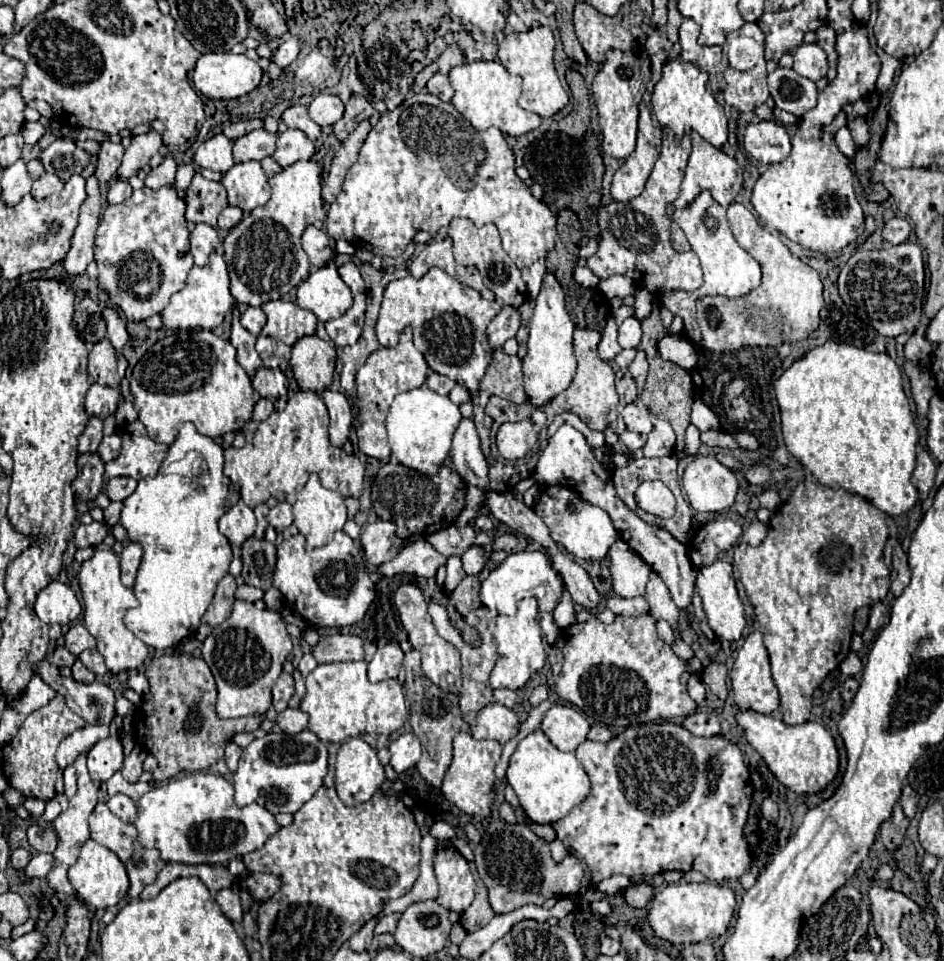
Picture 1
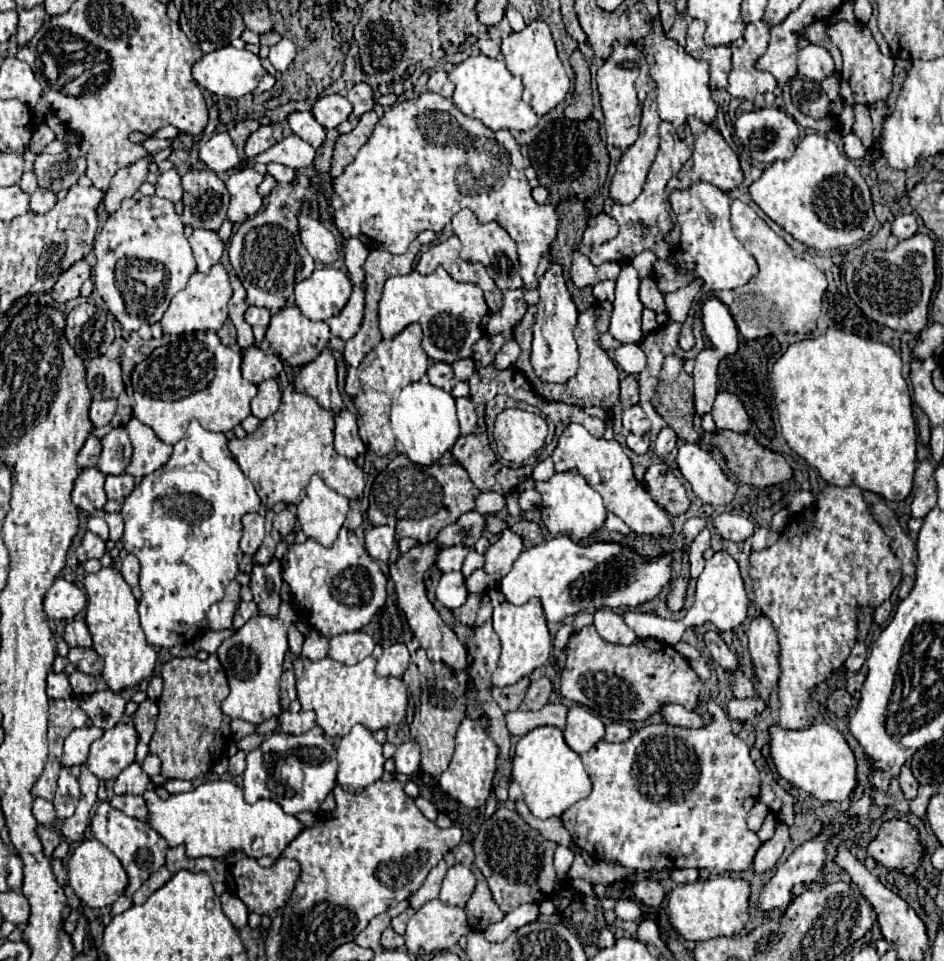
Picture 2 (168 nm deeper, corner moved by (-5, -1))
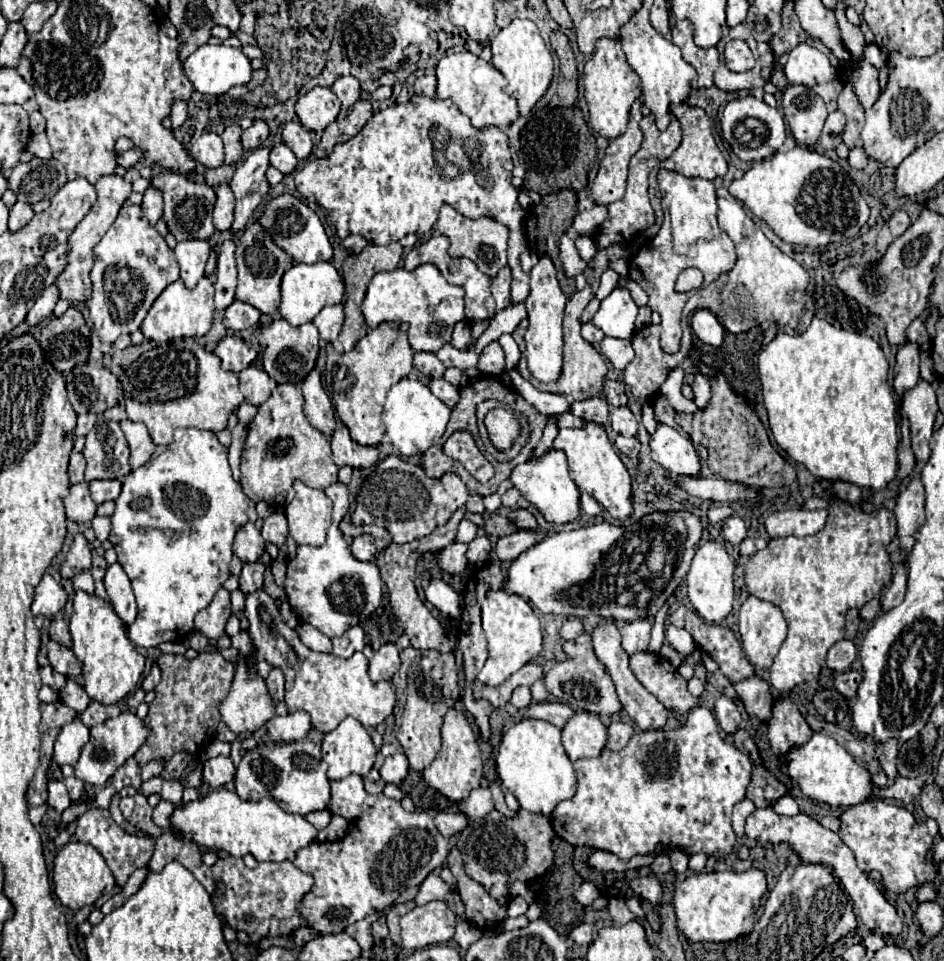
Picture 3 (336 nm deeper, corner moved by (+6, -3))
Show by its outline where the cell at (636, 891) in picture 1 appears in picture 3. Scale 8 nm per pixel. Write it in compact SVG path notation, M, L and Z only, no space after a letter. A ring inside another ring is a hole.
M644 876L644 878L634 878L630 882L634 894L638 894L640 898L646 898L652 904L660 904L662 900L662 886L654 876Z

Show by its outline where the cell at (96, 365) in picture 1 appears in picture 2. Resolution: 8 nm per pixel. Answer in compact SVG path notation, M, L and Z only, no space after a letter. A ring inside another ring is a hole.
M97 356L87 362L87 384L93 398L117 398L123 390L121 364L107 356Z

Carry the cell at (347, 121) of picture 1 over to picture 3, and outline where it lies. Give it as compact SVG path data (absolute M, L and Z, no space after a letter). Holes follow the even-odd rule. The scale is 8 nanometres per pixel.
M340 76L332 84L332 90L340 98L340 102L342 102L340 116L344 118L350 112L350 108L354 106L354 102L360 100L360 84L358 84L358 80L354 76Z

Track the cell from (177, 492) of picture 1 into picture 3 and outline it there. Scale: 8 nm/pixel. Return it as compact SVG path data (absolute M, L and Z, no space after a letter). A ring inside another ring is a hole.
M178 428L172 444L158 446L156 454L144 466L132 470L122 482L110 532L110 542L114 544L118 562L132 582L138 604L138 616L134 624L128 626L128 638L140 648L184 640L194 630L194 616L212 602L216 590L230 576L228 564L232 558L234 534L246 522L256 522L256 518L254 502L232 478L228 448L218 442L214 432Z

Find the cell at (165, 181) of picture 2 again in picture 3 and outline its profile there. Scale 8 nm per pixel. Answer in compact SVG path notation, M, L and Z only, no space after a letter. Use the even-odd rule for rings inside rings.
M150 186L144 192L144 200L142 200L142 212L148 216L148 222L154 226L160 216L162 216L162 192L156 190L154 186Z

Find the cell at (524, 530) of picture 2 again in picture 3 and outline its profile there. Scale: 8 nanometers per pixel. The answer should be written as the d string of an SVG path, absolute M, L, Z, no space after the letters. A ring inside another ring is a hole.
M512 508L510 510L510 514L508 514L508 518L518 526L518 528L526 528L526 530L536 530L536 518L534 518L534 514L530 512L530 510L526 510L526 508Z

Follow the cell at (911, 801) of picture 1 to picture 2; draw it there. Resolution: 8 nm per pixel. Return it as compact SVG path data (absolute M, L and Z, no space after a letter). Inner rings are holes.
M903 766L901 774L899 774L899 784L901 784L901 790L903 790L903 794L905 794L907 800L913 800L913 798L917 796L917 788L919 788L919 784L917 784L915 776L911 774L909 766Z

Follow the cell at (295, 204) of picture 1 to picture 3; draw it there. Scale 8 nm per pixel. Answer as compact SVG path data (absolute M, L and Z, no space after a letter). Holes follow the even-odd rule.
M256 222L238 236L236 264L238 264L236 298L252 304L264 314L274 314L280 306L280 278L288 268L292 268L292 258L282 248L278 248L268 236L268 232Z

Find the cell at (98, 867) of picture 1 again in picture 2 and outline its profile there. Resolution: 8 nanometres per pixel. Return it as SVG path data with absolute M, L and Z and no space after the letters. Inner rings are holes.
M89 838L75 848L75 852L67 862L67 872L69 872L69 884L75 890L77 898L91 908L111 908L113 902L123 894L123 890L129 884L127 872L119 862L119 858L95 838Z

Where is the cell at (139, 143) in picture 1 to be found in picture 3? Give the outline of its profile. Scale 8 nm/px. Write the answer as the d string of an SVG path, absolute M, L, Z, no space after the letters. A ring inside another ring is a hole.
M102 176L96 182L96 192L98 192L98 200L92 206L92 210L82 218L82 222L74 228L72 236L68 238L68 264L64 268L64 272L56 278L56 286L62 300L68 300L72 304L80 304L86 302L88 296L92 294L92 280L90 280L90 270L92 270L92 248L100 242L100 238L104 236L104 232L112 226L112 222L118 216L118 210L122 208L124 200L128 200L128 196L132 194L132 186L122 178L122 176Z

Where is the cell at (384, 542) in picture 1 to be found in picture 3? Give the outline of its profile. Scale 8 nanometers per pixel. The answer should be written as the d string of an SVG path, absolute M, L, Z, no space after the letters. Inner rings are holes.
M362 534L362 536L356 536L354 542L352 542L352 554L354 558L362 560L362 562L372 562L374 556L376 556L376 544L372 540L370 534Z

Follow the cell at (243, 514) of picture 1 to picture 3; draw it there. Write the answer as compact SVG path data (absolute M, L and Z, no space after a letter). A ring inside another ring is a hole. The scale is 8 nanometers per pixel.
M246 524L236 532L234 538L234 556L238 556L244 564L258 562L264 554L264 538L254 524Z

